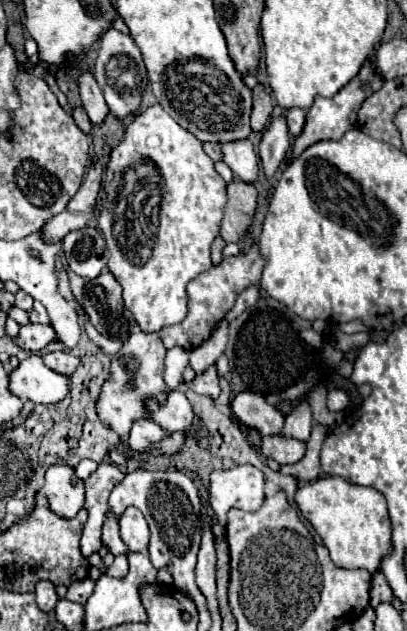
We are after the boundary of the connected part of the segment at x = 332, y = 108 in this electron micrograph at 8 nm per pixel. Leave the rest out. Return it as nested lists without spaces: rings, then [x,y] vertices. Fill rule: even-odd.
[[[367,60],[365,64],[363,64],[363,68],[359,70],[359,74],[347,84],[347,86],[343,86],[333,98],[323,98],[323,96],[319,96],[319,98],[315,98],[315,104],[309,108],[309,112],[307,112],[307,122],[305,122],[305,128],[303,128],[303,132],[295,138],[295,142],[293,142],[293,146],[291,146],[291,156],[289,156],[289,160],[295,160],[295,156],[299,156],[303,150],[307,150],[311,144],[315,144],[315,142],[321,142],[321,140],[339,140],[347,130],[351,130],[351,128],[355,128],[355,120],[357,120],[357,110],[359,110],[359,106],[363,104],[363,100],[367,98],[367,96],[371,96],[373,92],[377,92],[379,88],[381,88],[381,78],[379,76],[375,76],[373,72],[373,66],[371,66],[371,60]]]

